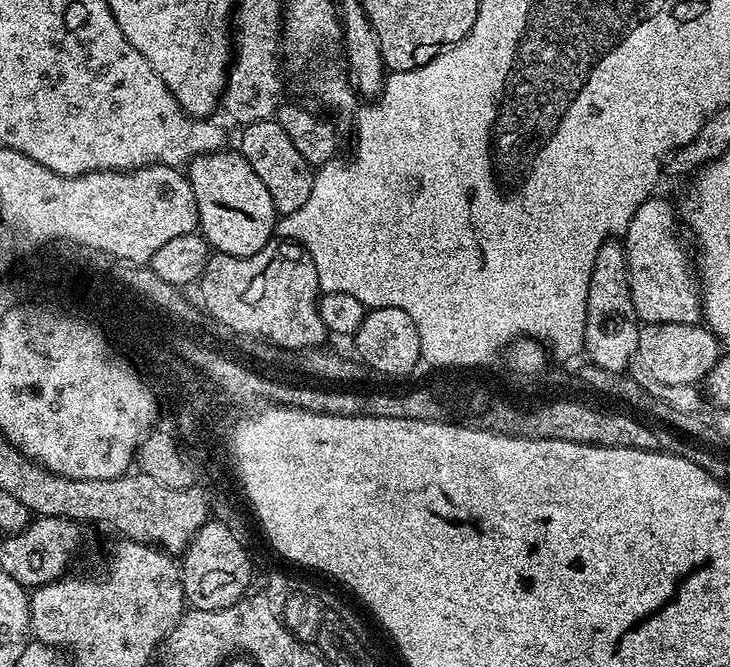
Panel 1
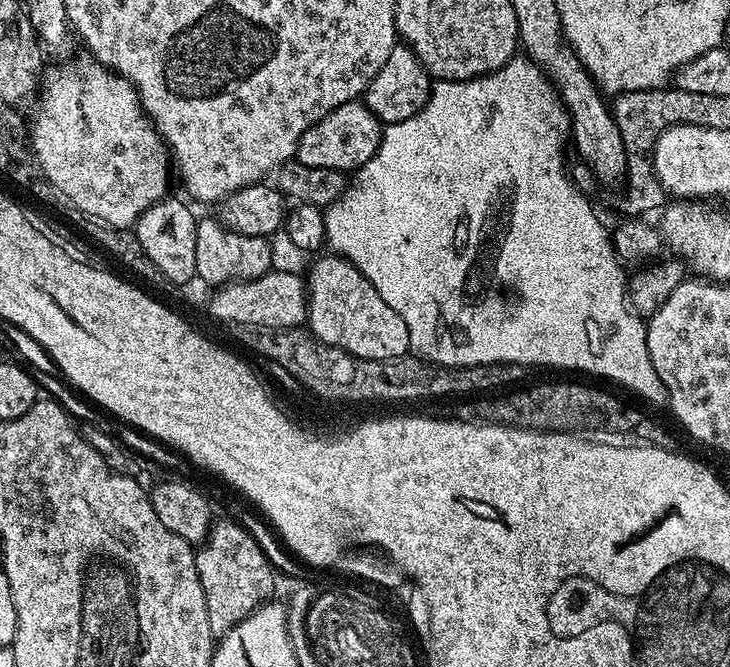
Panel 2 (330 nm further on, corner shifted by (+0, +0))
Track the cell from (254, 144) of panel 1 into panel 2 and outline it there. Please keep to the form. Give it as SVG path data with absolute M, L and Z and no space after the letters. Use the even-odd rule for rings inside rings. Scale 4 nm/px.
M363 99L351 100L326 114L326 118L314 122L314 126L302 134L295 159L306 166L348 174L374 158L380 145L381 131L380 120L364 105Z

